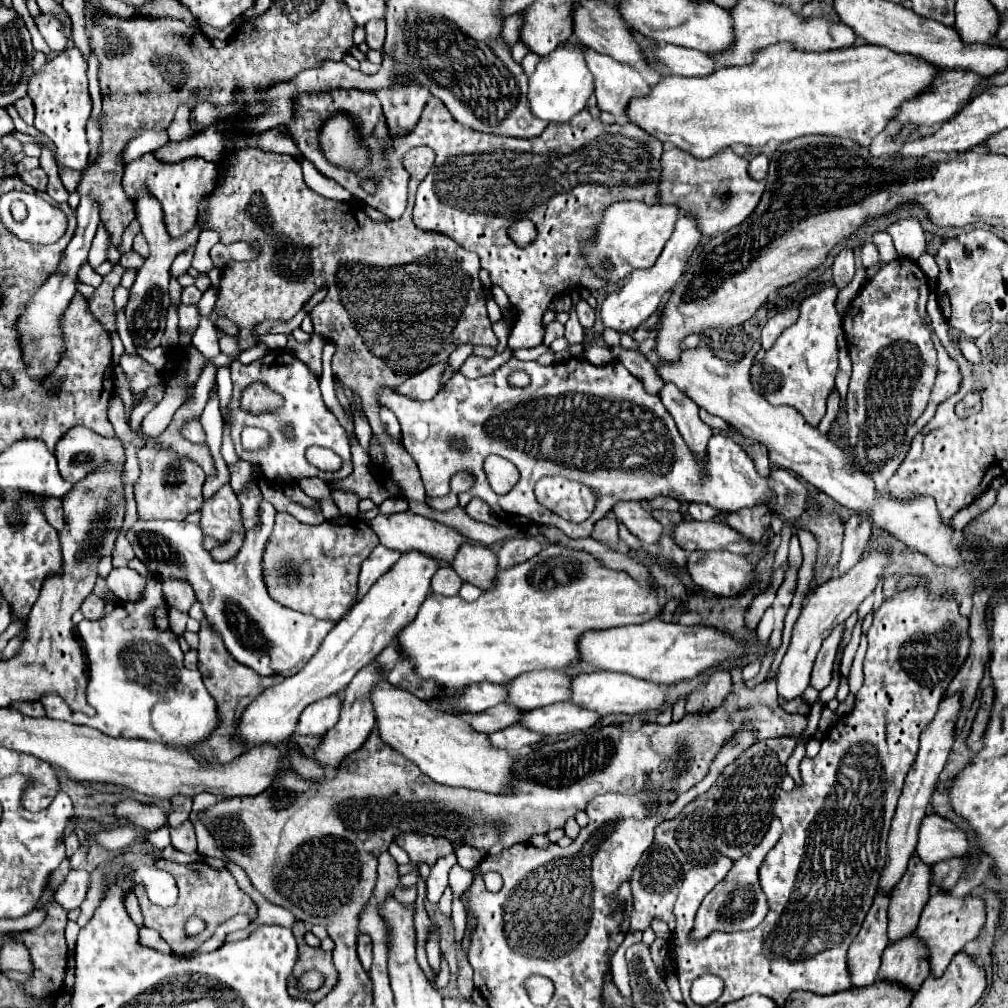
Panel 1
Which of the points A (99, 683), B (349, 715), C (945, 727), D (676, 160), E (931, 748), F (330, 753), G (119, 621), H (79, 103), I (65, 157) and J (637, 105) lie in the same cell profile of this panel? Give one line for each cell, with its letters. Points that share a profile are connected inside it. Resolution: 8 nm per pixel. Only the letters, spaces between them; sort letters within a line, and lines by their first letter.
A G
B F
C E
D
H I
J

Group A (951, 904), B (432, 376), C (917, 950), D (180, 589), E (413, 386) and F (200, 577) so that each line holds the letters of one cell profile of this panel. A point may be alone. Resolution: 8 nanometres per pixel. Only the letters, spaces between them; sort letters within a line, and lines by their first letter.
A
B E
C
D
F

